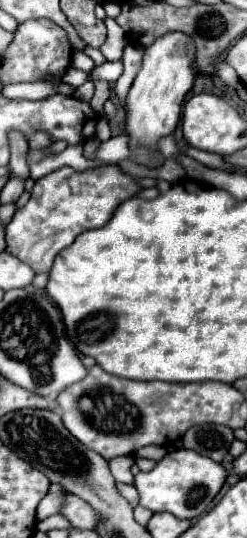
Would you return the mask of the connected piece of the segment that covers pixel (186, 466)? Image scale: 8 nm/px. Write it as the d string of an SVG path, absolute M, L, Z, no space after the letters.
M176 449L164 455L164 459L160 459L156 463L156 467L148 473L138 473L134 477L134 487L140 493L140 505L150 509L150 511L168 511L178 519L194 519L200 517L212 503L212 499L218 495L218 491L222 489L224 481L226 481L226 469L196 453L196 451L188 451L188 449Z

